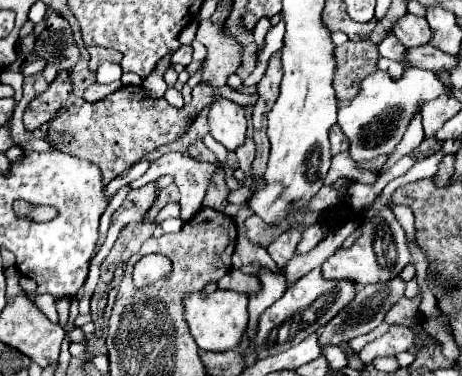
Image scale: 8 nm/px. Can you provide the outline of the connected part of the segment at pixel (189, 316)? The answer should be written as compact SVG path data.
M217 289L213 293L185 293L183 317L189 325L189 333L203 351L231 351L235 349L247 331L247 297L237 291Z

